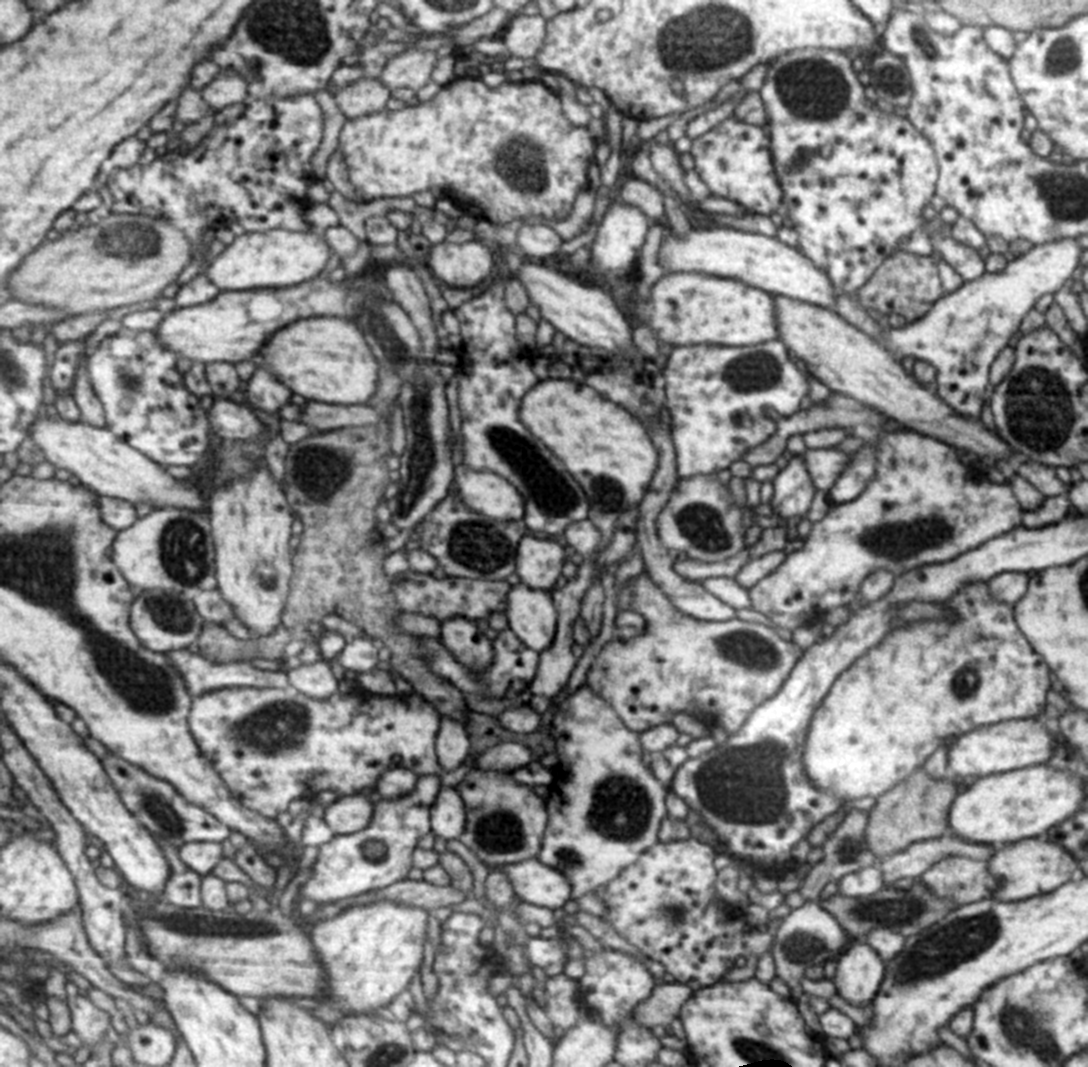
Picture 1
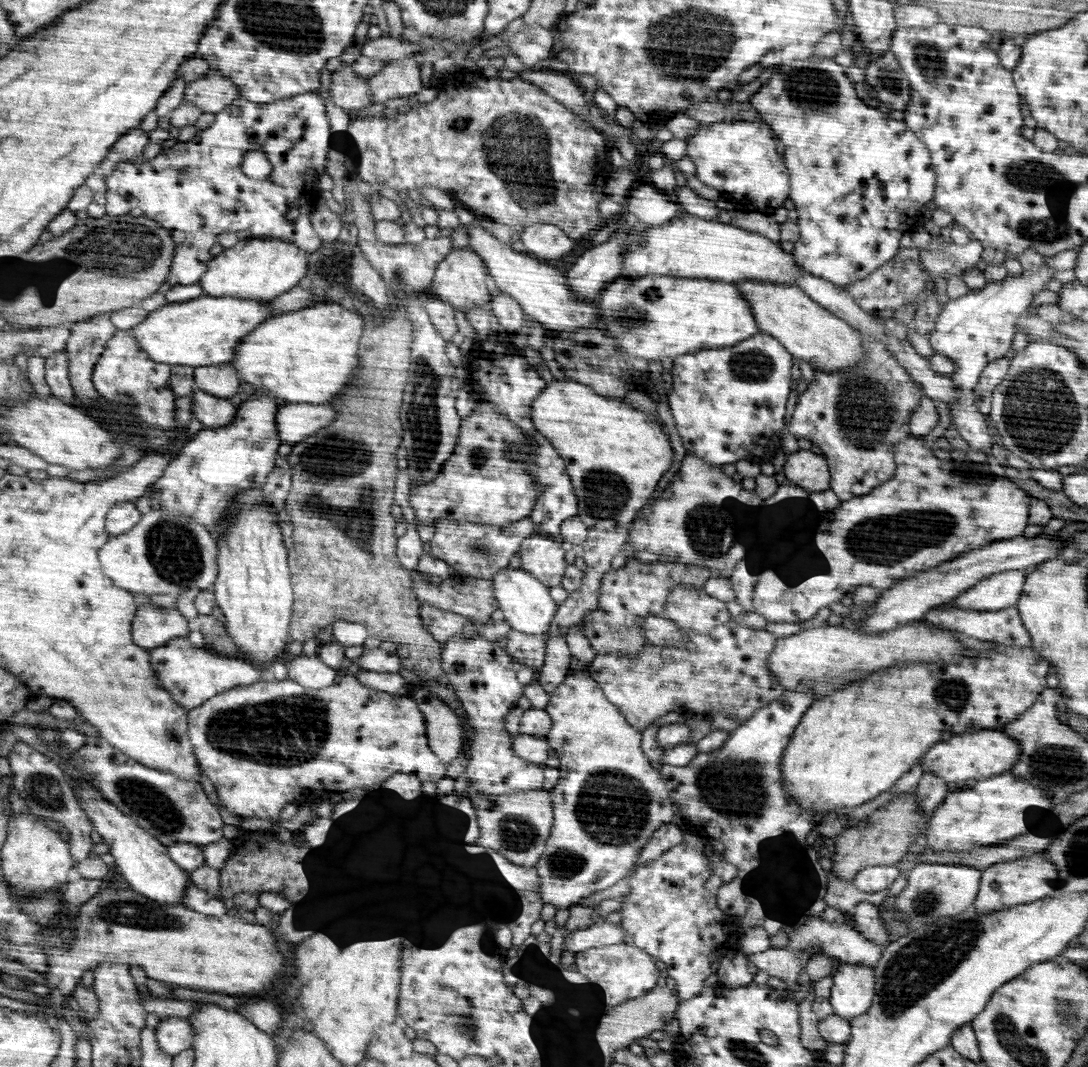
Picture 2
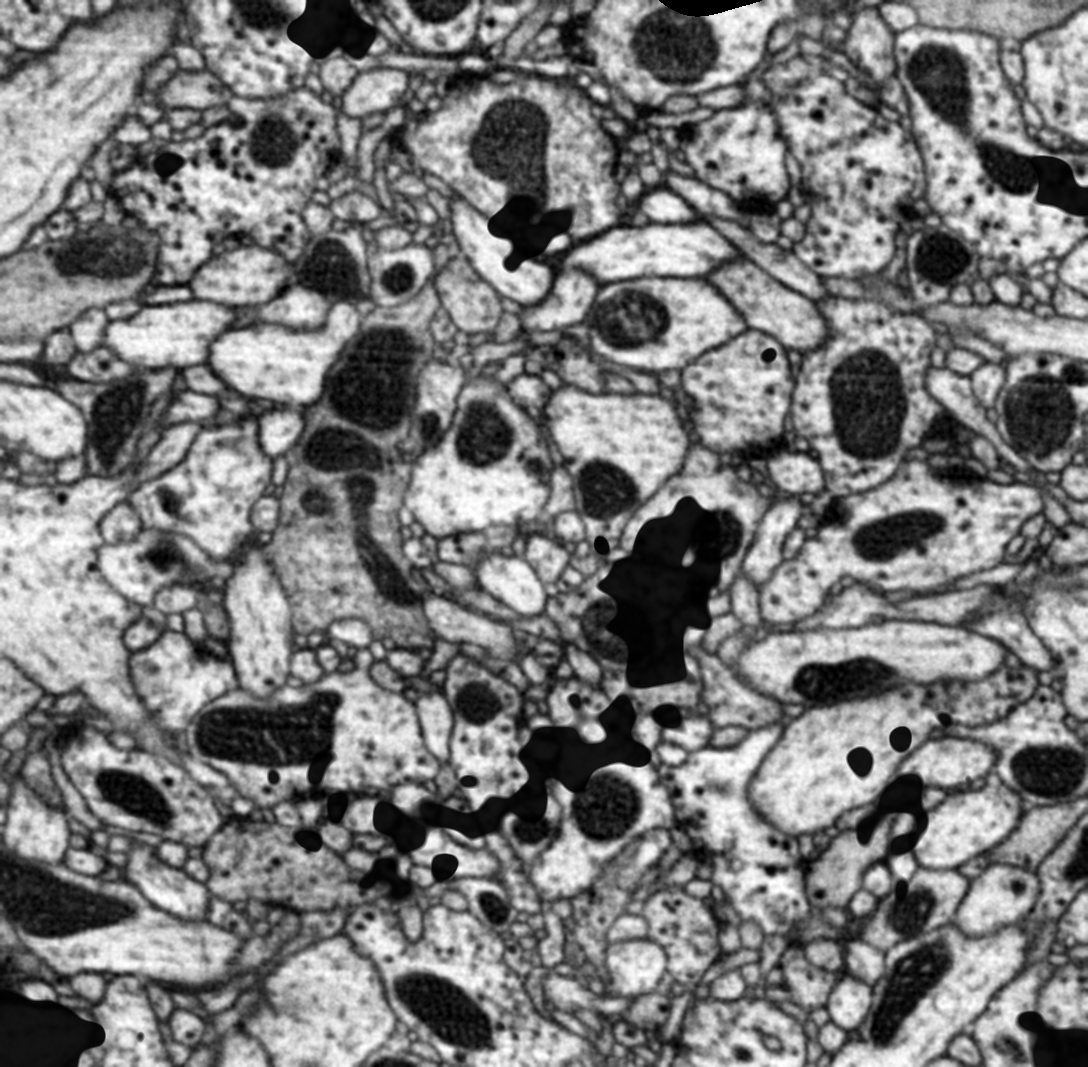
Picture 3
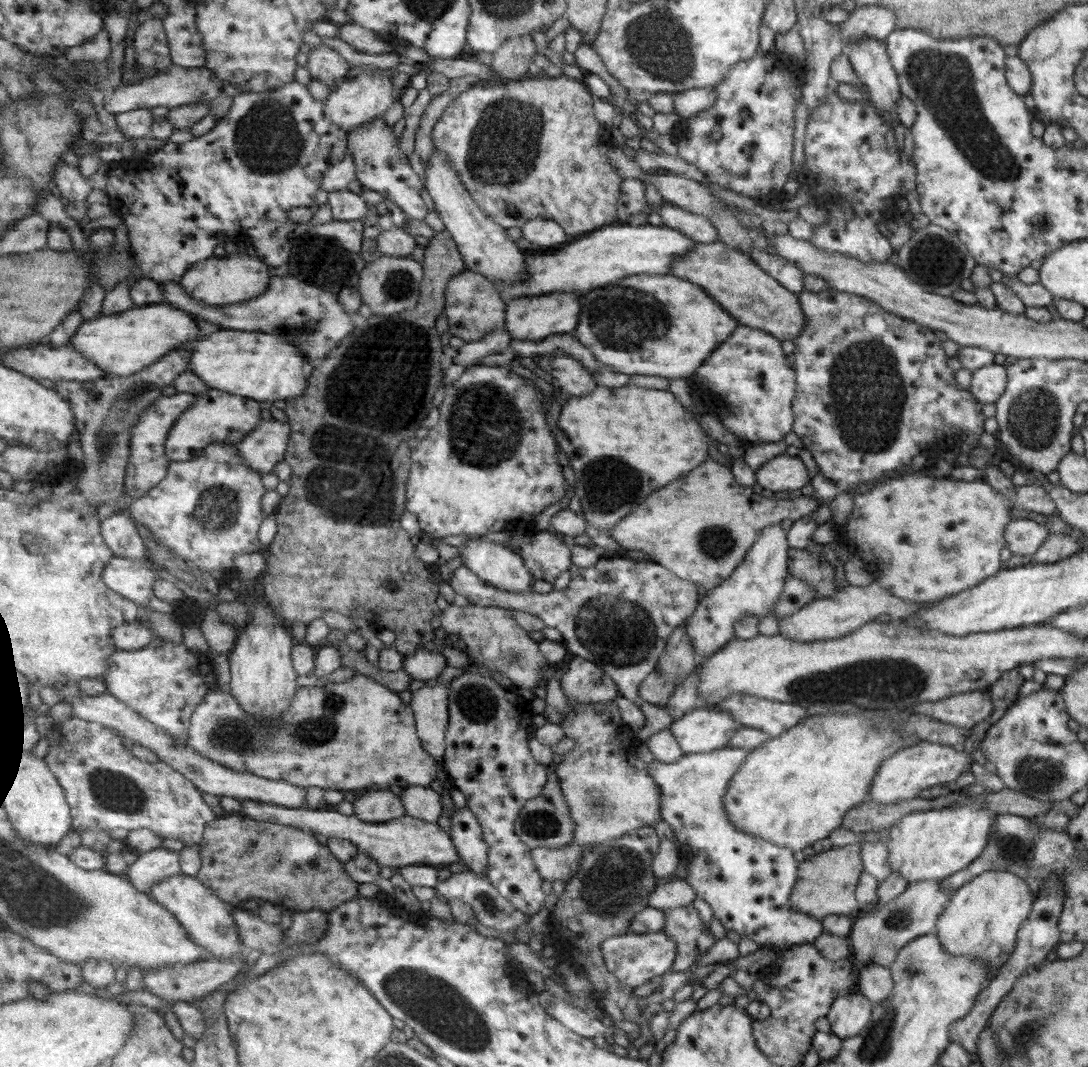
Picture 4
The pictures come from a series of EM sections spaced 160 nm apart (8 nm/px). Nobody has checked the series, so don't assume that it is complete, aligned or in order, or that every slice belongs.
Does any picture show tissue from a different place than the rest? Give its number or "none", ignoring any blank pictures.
none

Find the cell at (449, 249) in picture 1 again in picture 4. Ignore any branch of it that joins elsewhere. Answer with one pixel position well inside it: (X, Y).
(476, 308)

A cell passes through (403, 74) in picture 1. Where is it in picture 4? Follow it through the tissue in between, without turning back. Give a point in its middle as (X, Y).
(365, 98)

